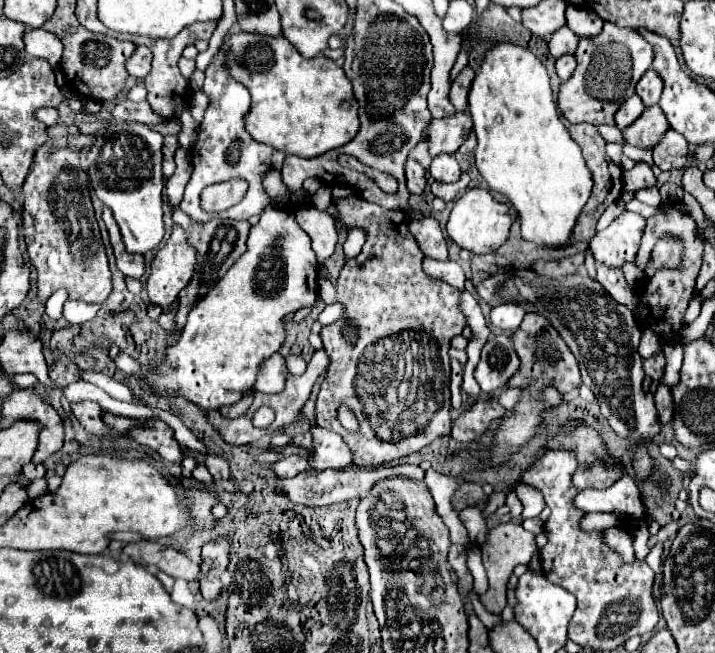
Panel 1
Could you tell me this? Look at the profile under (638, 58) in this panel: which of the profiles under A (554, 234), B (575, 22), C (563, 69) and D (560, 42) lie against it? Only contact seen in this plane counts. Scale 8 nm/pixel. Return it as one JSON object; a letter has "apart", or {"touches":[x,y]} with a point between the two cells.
{"A":{"touches":[558,107]},"B":{"touches":[596,35]},"C":{"touches":[574,69]},"D":{"touches":[577,46]}}

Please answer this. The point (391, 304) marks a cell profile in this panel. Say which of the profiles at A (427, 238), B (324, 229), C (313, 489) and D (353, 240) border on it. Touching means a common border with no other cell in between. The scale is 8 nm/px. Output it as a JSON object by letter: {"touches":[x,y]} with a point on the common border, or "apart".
{"A":{"touches":[414,238]},"B":{"touches":[339,220]},"C":{"touches":[370,467]},"D":{"touches":[363,244]}}

